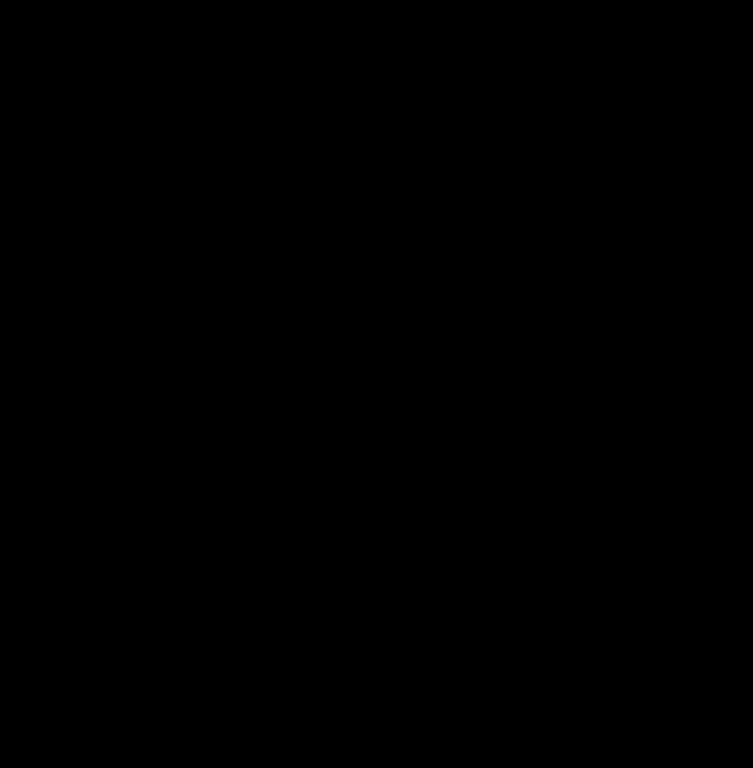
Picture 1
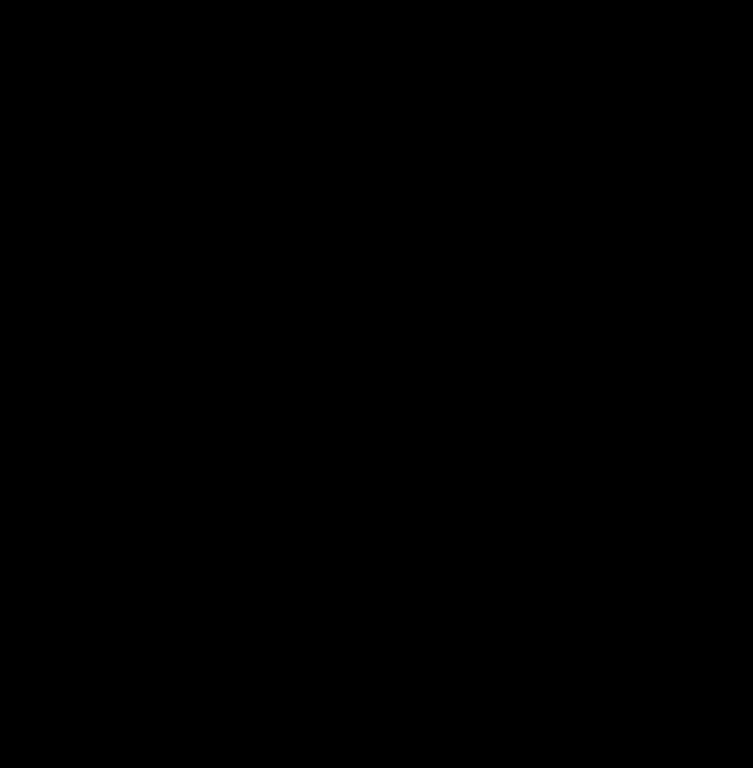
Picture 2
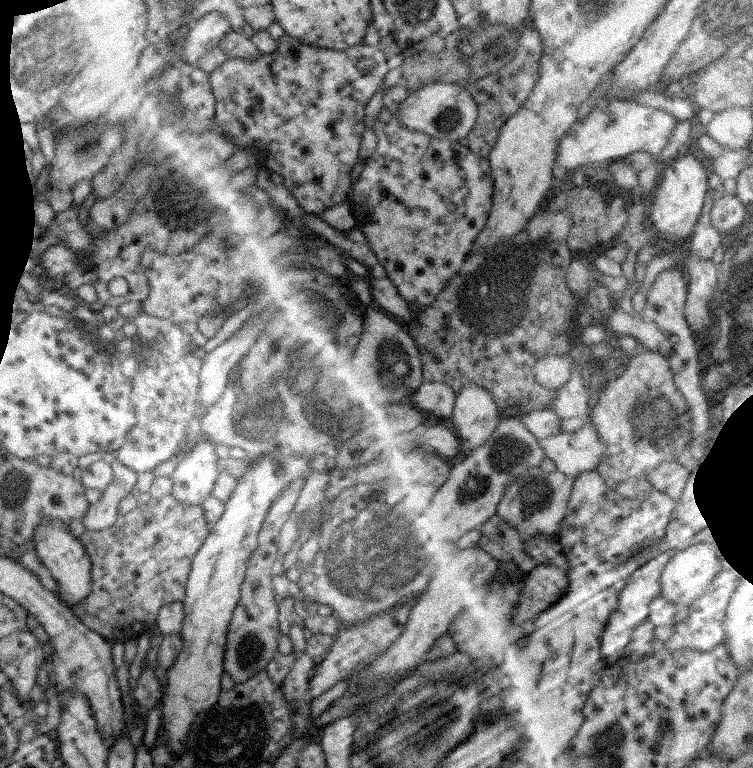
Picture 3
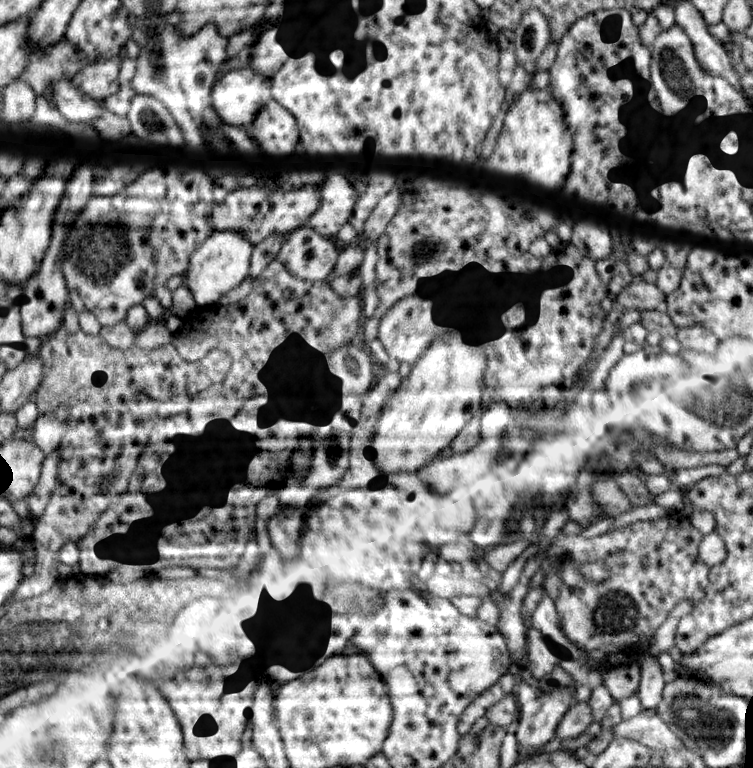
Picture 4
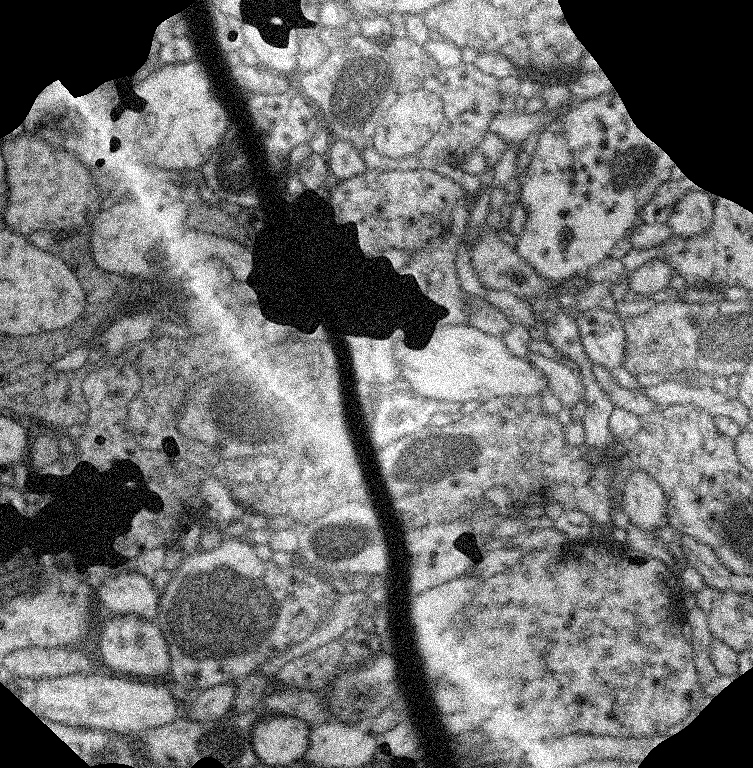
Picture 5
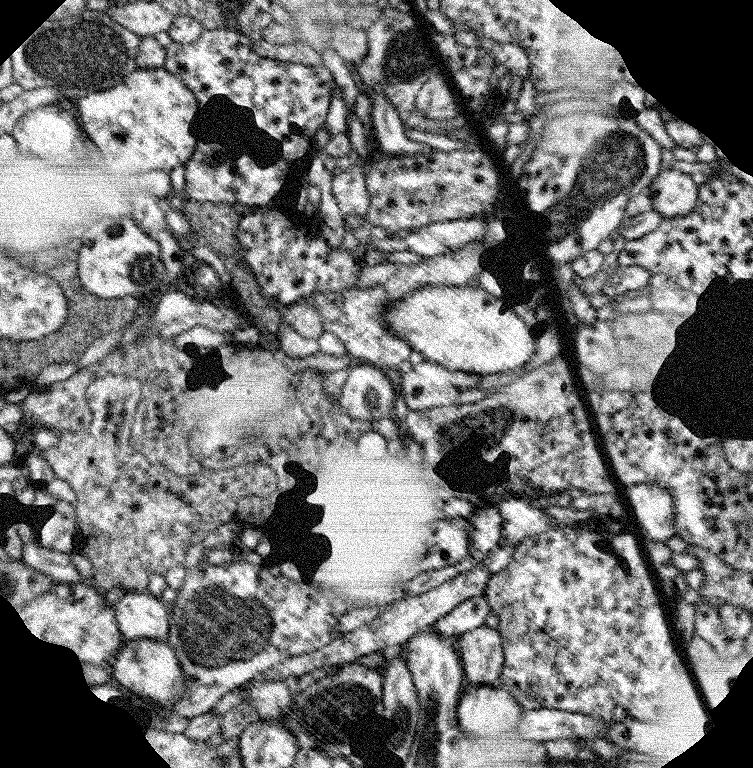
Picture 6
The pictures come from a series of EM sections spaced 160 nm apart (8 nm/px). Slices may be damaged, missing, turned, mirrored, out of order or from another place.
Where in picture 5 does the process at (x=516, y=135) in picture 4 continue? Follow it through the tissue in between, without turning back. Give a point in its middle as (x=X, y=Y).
(x=644, y=502)

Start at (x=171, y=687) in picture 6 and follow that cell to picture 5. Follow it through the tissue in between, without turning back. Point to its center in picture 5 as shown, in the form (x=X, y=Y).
(x=130, y=646)

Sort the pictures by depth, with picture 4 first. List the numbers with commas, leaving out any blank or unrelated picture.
4, 6, 5, 3

